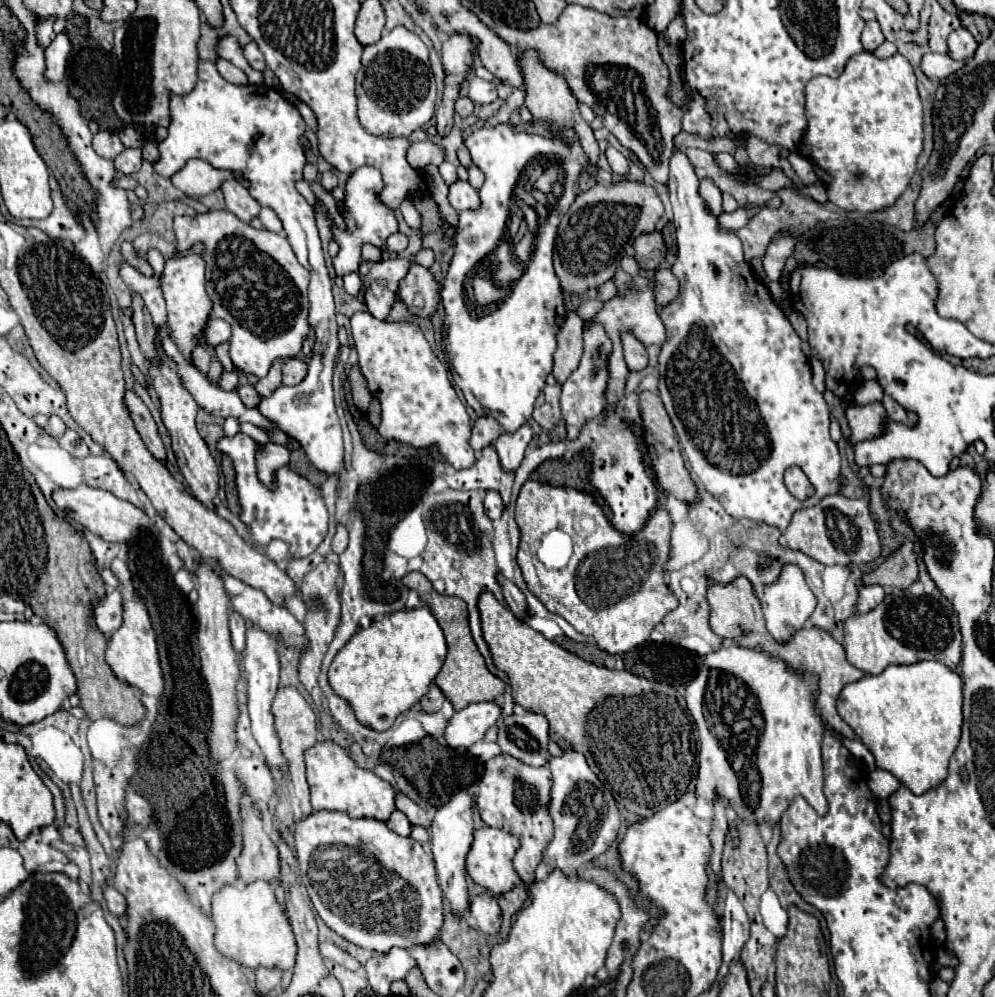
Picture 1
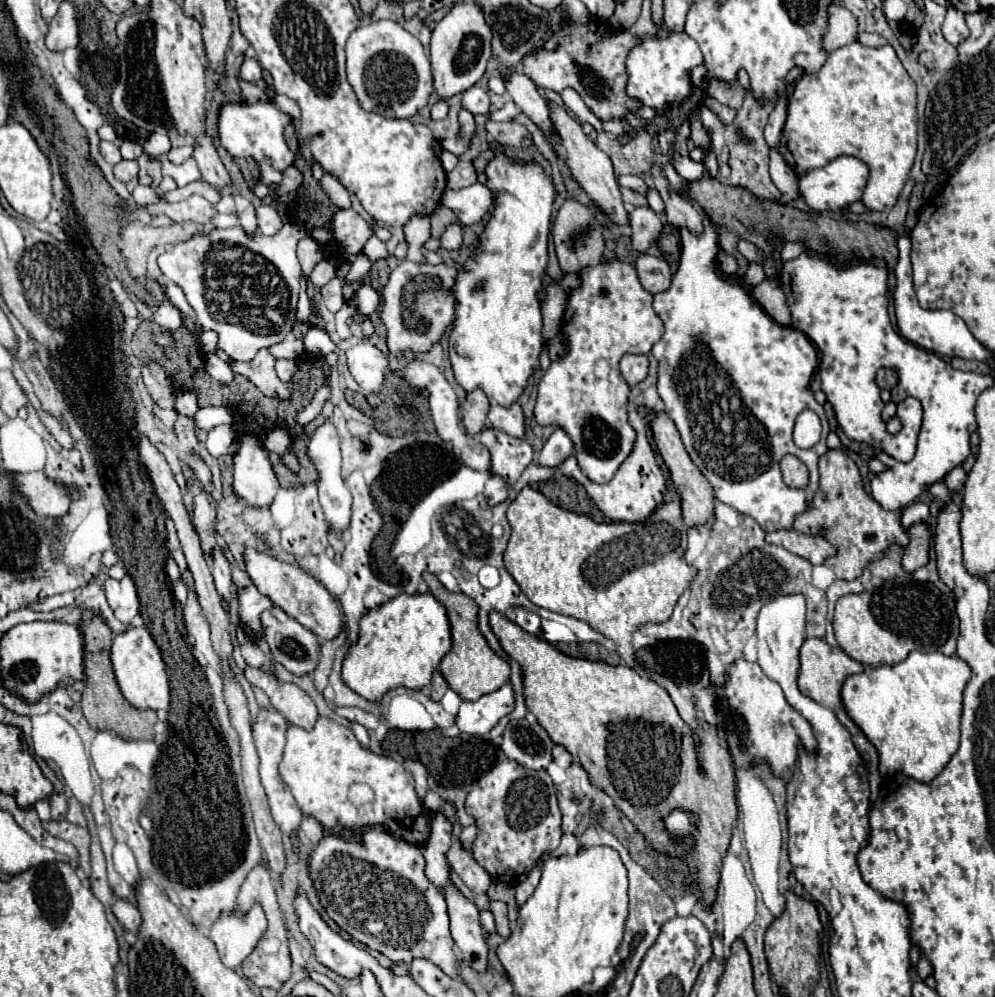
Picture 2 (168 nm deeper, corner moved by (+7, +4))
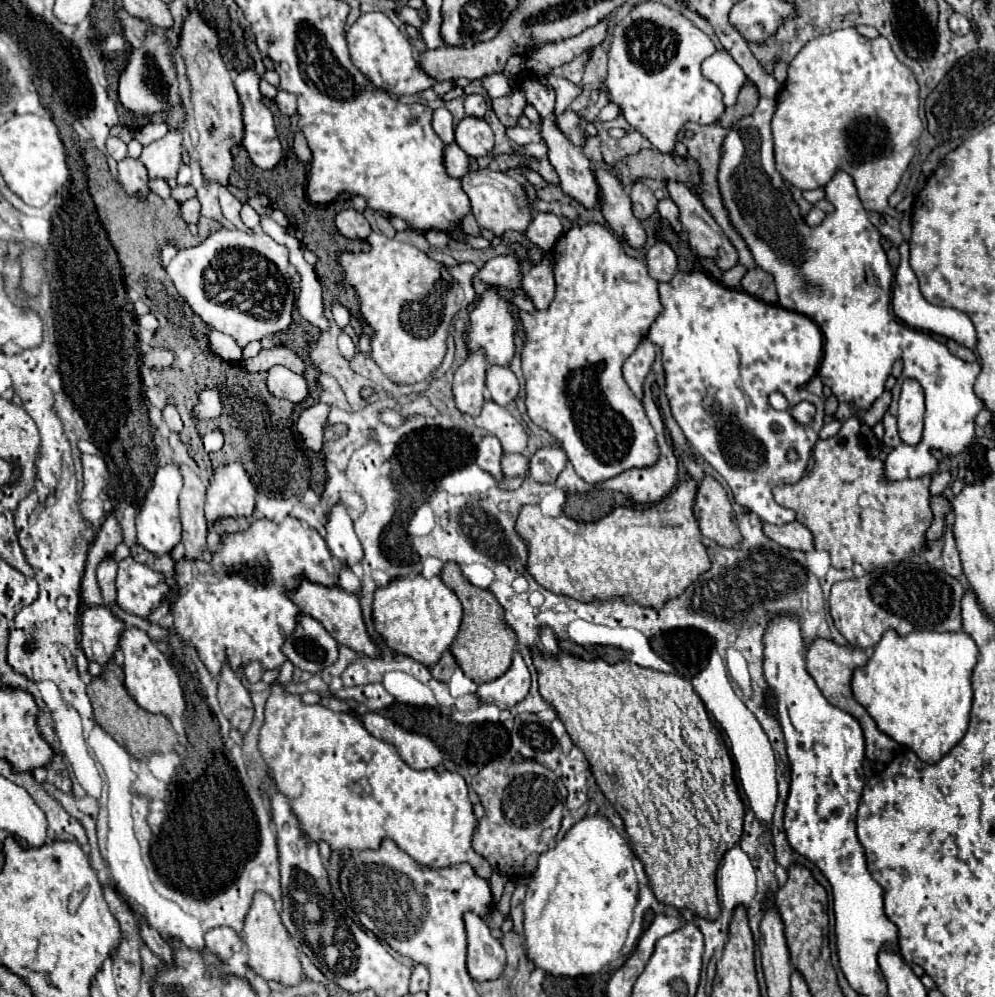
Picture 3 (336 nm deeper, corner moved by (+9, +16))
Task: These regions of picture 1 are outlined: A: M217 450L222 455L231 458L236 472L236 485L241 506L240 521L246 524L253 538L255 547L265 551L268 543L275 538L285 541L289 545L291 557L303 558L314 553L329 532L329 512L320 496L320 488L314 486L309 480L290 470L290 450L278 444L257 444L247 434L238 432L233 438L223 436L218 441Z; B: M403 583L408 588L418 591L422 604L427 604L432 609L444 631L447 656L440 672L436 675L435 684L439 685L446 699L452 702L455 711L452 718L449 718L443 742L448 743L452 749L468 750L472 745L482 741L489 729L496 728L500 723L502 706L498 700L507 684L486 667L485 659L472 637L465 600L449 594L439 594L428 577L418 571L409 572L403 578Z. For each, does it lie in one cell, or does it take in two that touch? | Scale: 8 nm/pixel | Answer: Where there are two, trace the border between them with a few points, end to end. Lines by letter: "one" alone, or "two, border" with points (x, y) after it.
A: two, border (257, 444), (254, 456), (256, 475), (266, 487), (275, 487), (275, 474), (287, 465)
B: two, border (497, 701), (473, 702), (455, 711)

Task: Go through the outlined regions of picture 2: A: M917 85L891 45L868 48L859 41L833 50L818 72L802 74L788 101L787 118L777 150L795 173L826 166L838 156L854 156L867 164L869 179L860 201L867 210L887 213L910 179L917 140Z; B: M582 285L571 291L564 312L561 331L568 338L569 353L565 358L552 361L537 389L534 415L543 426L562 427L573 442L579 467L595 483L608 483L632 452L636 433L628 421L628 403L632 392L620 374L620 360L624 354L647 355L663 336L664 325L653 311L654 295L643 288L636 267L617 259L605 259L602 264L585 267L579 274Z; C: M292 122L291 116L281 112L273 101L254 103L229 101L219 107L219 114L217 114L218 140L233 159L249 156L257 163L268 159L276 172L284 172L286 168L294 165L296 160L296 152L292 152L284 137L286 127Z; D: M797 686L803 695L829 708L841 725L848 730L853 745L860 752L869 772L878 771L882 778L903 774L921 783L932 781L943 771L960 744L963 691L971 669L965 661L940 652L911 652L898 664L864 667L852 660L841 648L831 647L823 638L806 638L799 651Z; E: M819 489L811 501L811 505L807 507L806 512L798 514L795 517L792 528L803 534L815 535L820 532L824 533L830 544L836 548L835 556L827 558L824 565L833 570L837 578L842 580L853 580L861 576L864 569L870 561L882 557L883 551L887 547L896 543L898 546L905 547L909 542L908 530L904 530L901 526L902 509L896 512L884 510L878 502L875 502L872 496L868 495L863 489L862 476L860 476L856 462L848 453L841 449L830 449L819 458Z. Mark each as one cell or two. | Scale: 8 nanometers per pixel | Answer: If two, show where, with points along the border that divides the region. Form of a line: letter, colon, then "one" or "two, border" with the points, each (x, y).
A: one
B: one
C: one
D: two, border (864, 667), (842, 683), (840, 701), (848, 717), (876, 749), (879, 759)
E: one

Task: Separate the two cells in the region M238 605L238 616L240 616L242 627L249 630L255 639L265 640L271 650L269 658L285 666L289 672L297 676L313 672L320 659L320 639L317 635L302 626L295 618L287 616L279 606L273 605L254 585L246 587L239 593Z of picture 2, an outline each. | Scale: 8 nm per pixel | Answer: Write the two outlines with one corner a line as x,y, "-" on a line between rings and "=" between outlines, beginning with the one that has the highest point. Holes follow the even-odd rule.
250,585
239,593
238,605
238,616
240,616
242,627
249,630
255,639
261,638
263,629
260,622
260,614
265,609
274,606
272,602
267,597
261,595
254,585
=
271,606
260,614
263,629
262,637
270,648
270,657
274,662
285,666
297,676
310,674
320,659
320,639
311,630
302,626
295,618
287,616
279,606

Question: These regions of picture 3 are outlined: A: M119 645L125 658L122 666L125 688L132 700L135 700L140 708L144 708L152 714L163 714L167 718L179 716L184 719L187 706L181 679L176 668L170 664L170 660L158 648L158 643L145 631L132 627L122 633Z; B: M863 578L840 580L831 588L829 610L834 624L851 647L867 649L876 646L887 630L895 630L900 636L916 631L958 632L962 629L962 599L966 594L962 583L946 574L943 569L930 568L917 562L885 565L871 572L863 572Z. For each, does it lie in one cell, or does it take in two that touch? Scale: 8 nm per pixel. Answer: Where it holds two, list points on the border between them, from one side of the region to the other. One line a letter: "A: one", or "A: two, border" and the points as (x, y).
A: one
B: one

